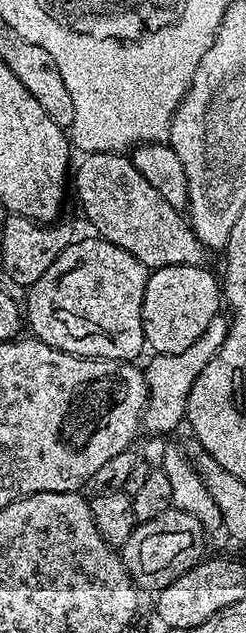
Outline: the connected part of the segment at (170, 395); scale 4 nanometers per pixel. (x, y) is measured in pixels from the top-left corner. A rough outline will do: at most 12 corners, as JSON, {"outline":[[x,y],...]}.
{"outline":[[227,316],[186,351],[146,365],[143,428],[168,433],[185,420],[194,379],[228,338]]}

